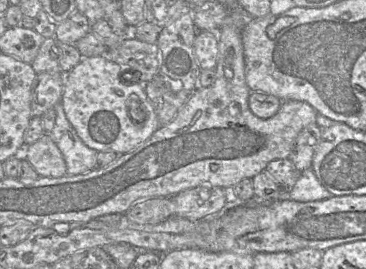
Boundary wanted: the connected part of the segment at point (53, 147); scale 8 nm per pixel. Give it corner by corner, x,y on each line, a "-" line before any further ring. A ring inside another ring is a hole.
50,133
25,146
21,155
42,177
62,177
67,174
66,163

